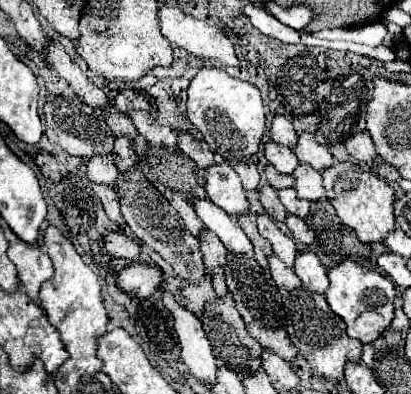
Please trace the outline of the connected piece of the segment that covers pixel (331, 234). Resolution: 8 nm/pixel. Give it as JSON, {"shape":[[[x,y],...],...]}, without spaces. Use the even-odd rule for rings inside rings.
{"shape":[[[326,198],[322,202],[310,204],[310,214],[306,216],[306,222],[310,222],[312,230],[316,232],[314,242],[306,248],[314,252],[326,268],[334,268],[338,262],[352,256],[370,256],[370,244],[358,242],[356,234],[340,222],[334,206]]]}

